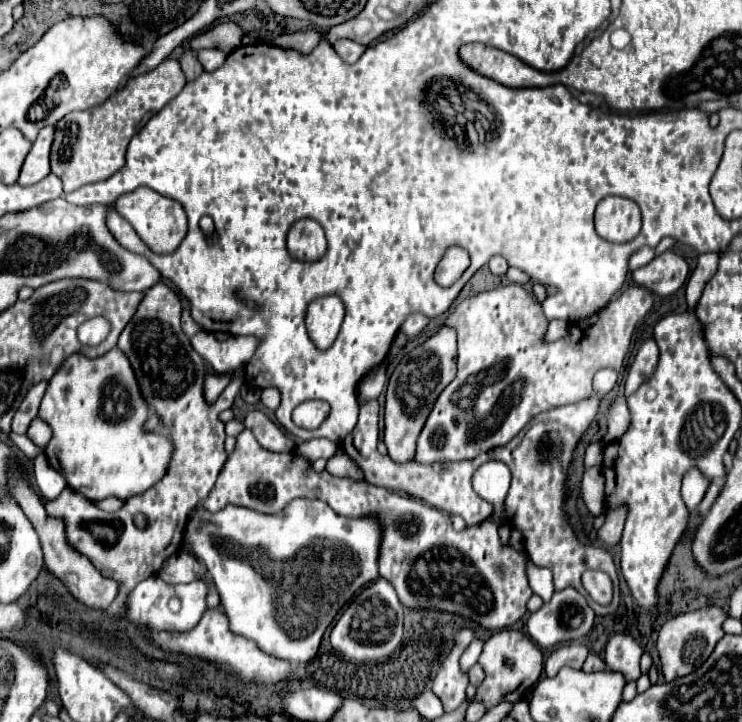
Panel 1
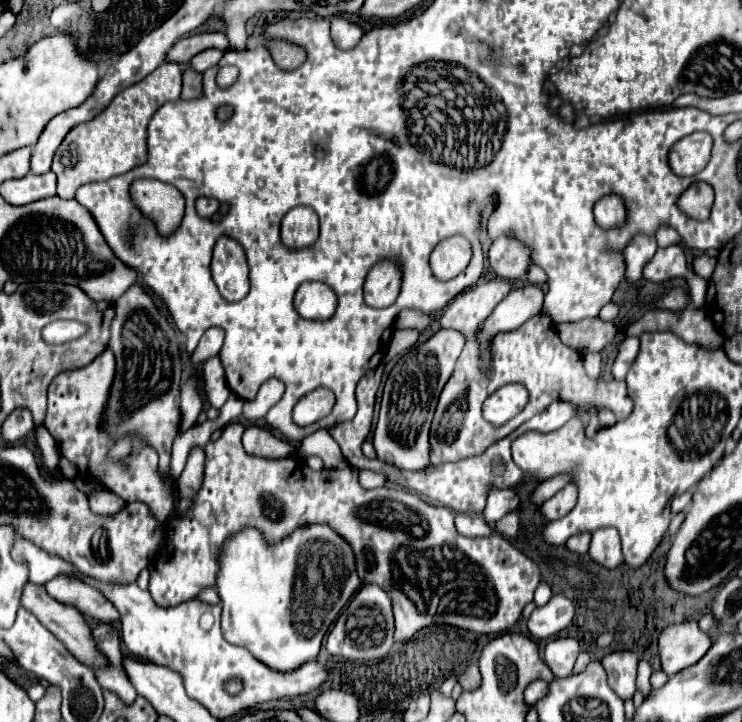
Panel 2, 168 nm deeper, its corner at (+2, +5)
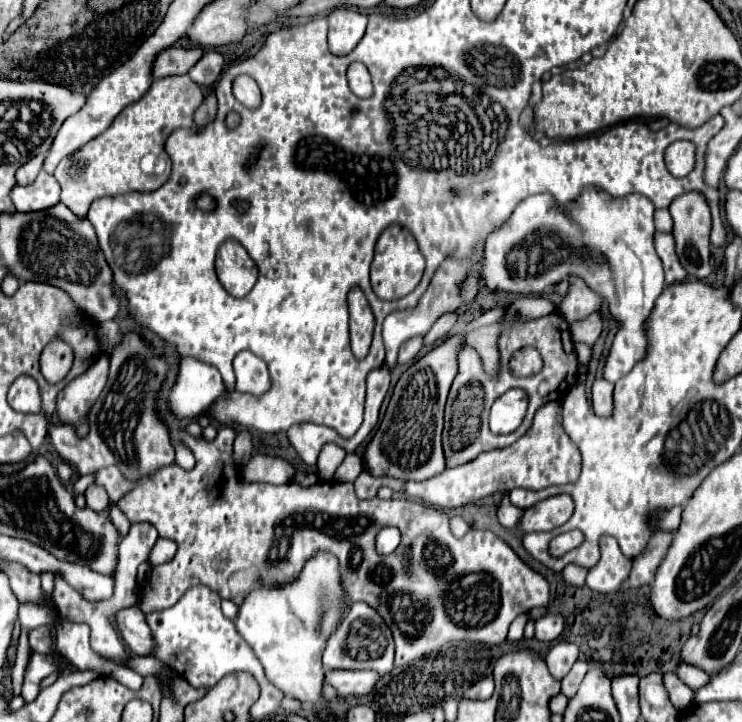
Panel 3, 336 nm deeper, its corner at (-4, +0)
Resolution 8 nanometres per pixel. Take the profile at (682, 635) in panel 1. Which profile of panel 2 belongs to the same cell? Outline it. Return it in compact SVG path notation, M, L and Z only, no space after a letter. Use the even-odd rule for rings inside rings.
M683 622L669 626L659 638L661 666L667 676L673 676L693 664L697 664L711 648L709 634L701 632L697 622Z

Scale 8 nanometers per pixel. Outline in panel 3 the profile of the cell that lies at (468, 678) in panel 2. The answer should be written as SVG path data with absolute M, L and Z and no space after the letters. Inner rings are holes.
M491 675L483 677L481 681L477 681L475 685L471 685L471 687L463 693L465 699L489 699L491 695L493 695L493 677L491 677Z

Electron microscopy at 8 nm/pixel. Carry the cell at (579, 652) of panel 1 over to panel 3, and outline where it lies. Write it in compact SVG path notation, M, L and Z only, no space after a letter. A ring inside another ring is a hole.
M561 641L561 643L557 643L557 645L547 653L545 663L547 663L551 675L561 681L561 679L571 671L573 663L577 661L577 657L579 657L579 647L577 647L575 643Z

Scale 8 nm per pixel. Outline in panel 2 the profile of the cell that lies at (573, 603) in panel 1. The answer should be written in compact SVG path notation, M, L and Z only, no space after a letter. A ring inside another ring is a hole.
M563 594L551 596L545 606L535 608L529 616L529 632L533 638L551 638L553 634L561 632L573 620L573 616L575 606L569 598L565 598Z

